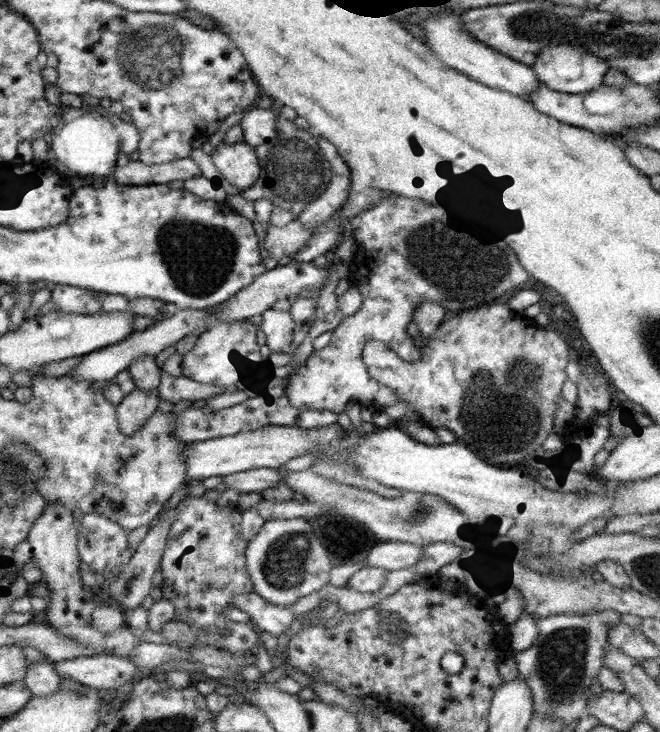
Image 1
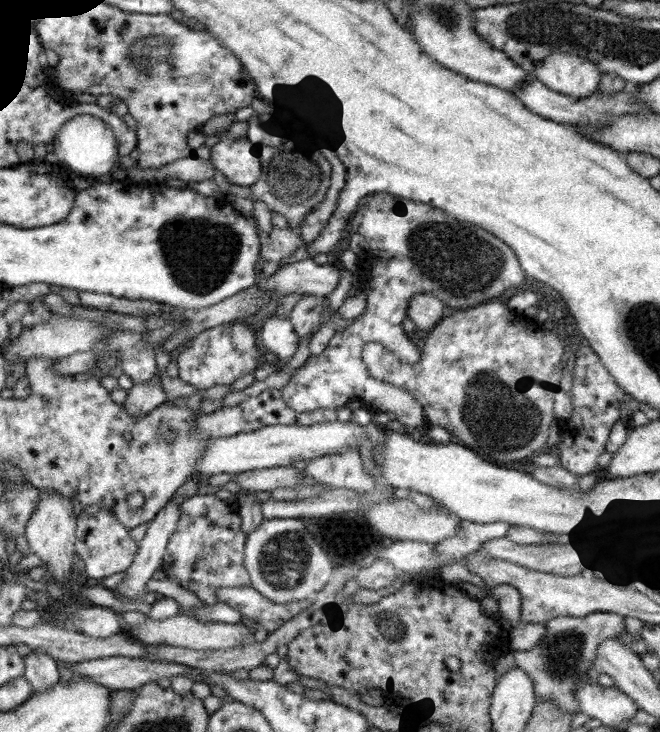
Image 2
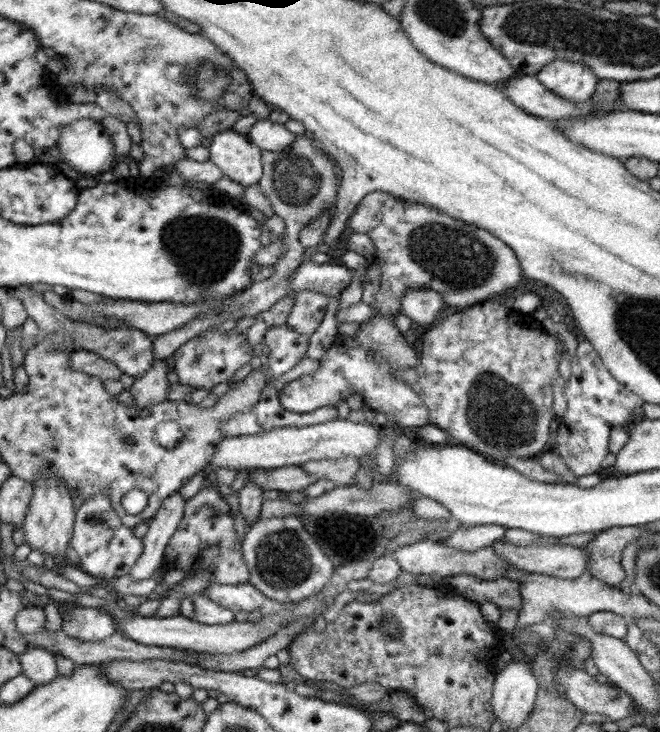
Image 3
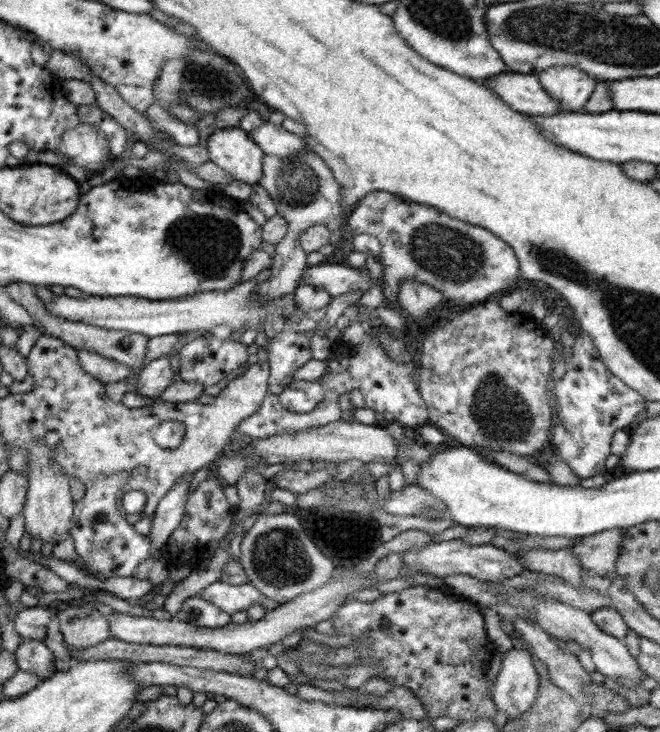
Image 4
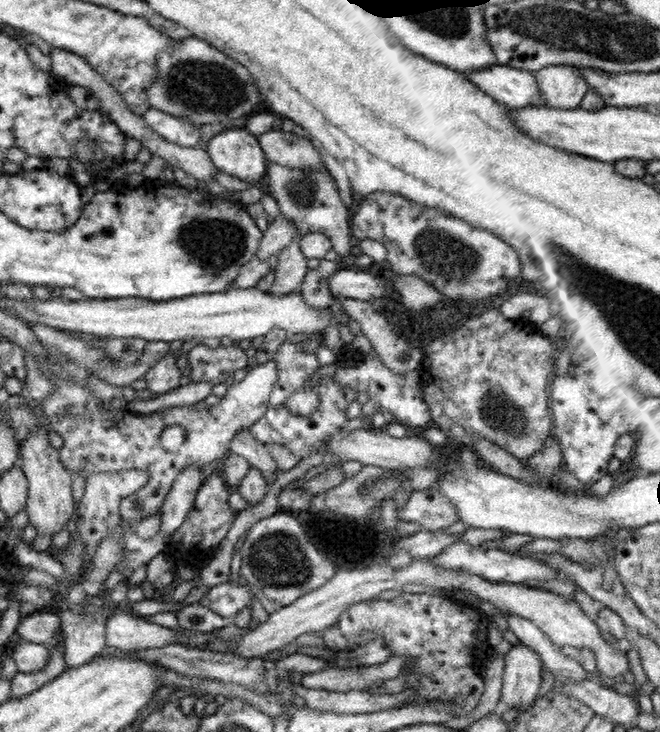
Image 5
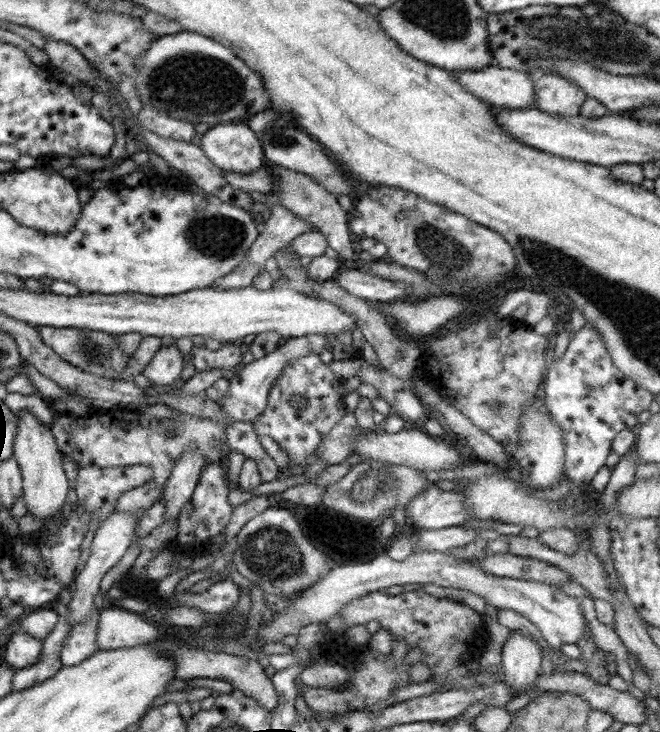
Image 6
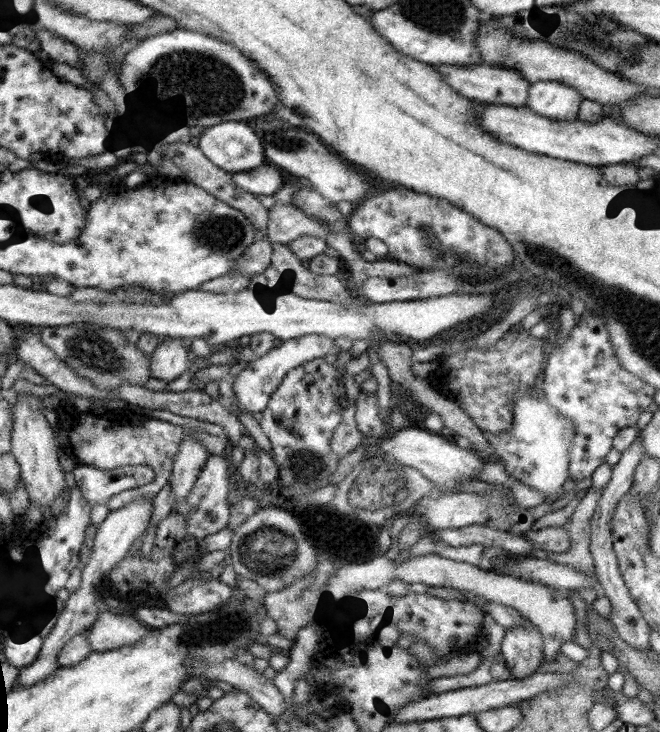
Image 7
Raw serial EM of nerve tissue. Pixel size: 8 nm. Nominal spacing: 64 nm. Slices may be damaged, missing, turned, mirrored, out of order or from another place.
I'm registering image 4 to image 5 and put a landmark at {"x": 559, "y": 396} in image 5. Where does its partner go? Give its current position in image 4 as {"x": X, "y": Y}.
{"x": 556, "y": 392}

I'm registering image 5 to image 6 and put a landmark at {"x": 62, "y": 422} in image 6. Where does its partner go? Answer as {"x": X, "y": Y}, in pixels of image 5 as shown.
{"x": 65, "y": 426}

